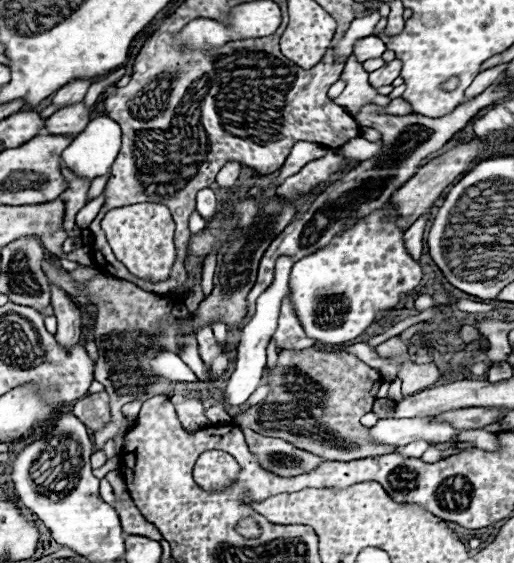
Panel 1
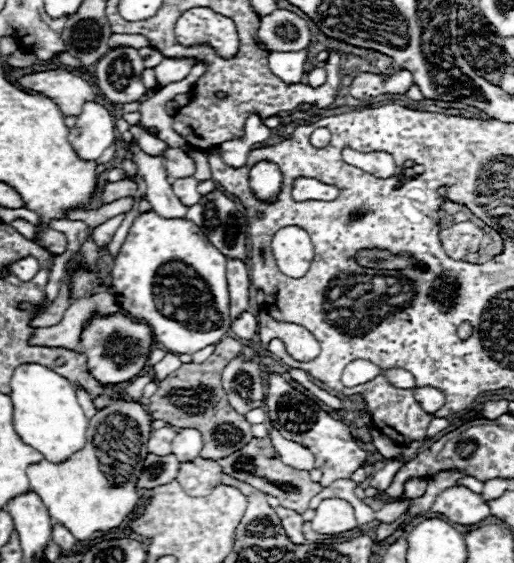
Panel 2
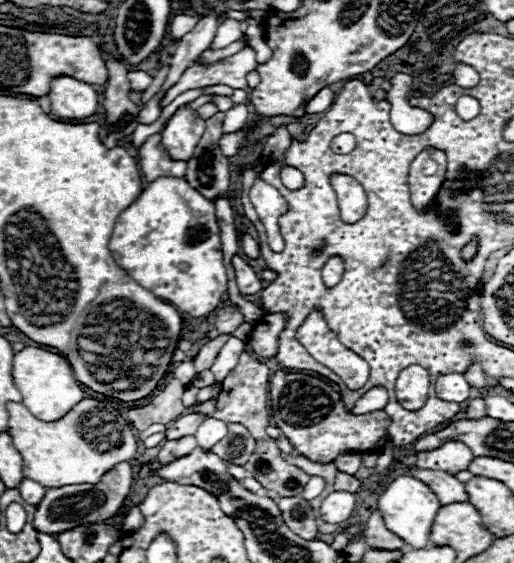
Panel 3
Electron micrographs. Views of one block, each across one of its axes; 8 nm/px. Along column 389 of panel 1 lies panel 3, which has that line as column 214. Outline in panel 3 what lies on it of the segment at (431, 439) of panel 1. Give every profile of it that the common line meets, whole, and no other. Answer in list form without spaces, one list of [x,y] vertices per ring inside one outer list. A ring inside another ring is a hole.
[[[208,418],[204,420],[204,424],[200,424],[200,428],[196,430],[196,442],[200,448],[204,450],[210,450],[218,440],[222,440],[226,436],[228,428],[226,428],[226,422],[222,420],[216,420],[216,418]]]

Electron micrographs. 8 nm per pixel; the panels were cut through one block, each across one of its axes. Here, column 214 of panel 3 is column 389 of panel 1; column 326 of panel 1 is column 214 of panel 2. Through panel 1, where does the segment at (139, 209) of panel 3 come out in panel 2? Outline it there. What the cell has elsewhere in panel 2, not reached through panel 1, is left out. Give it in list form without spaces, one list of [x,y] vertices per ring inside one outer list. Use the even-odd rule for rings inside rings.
[[[152,210],[138,214],[116,256],[116,262],[112,268],[112,286],[120,308],[128,312],[132,318],[148,322],[152,326],[154,340],[164,344],[168,352],[194,354],[210,344],[218,344],[230,330],[226,258],[208,240],[208,236],[204,236],[204,232],[196,228],[196,224],[192,224],[188,218],[168,220],[168,218],[156,216],[156,212]]]

